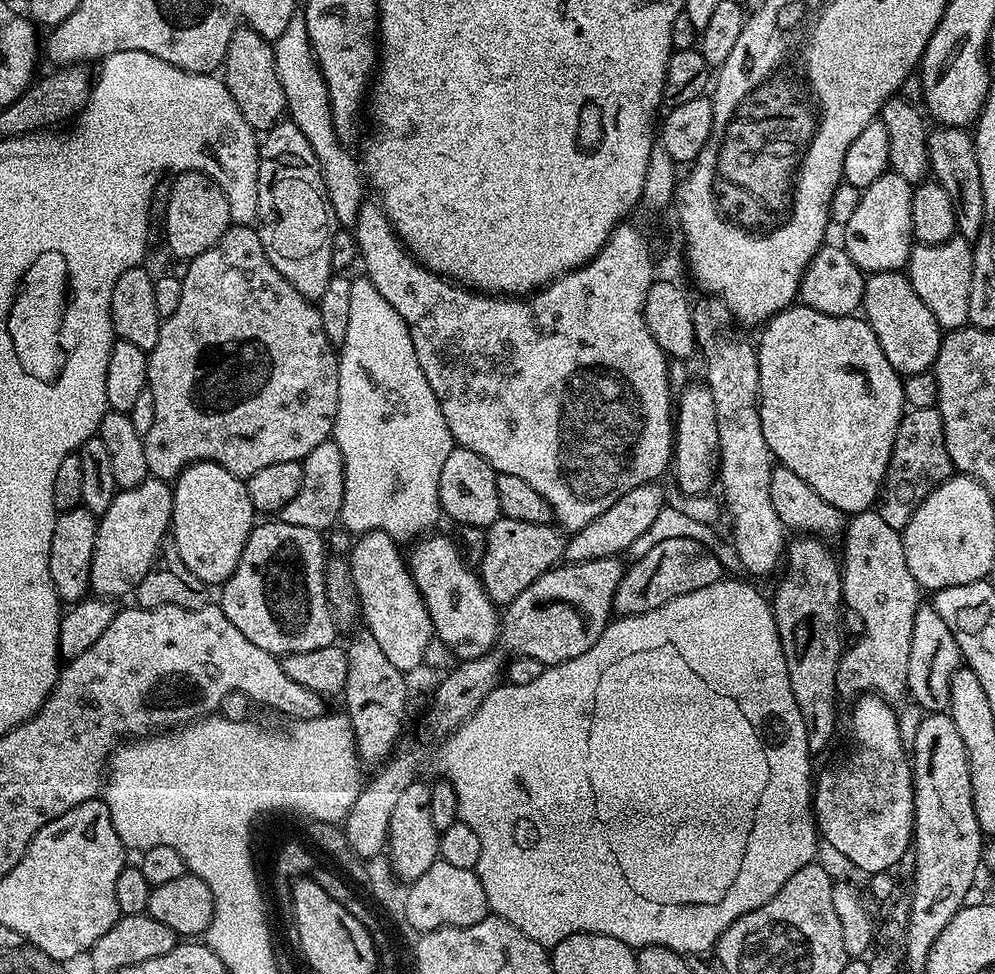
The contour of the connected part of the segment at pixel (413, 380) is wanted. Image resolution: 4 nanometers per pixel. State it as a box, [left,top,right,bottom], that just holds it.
[331,274,454,542]

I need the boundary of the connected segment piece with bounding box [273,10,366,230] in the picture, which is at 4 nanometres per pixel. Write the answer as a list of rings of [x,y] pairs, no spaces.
[[[298,10],[291,16],[285,33],[273,43],[277,78],[282,84],[286,98],[287,113],[293,124],[302,130],[306,140],[314,150],[318,159],[319,169],[322,170],[323,182],[334,207],[337,225],[344,230],[353,229],[357,216],[364,203],[364,176],[359,161],[347,153],[345,145],[339,143],[333,126],[333,110],[330,106],[329,91],[326,90],[325,80],[320,68],[313,58],[312,43],[309,40],[309,30],[306,29],[303,11]]]

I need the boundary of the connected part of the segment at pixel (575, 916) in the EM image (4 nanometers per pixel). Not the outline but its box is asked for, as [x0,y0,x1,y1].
[440,578,818,954]

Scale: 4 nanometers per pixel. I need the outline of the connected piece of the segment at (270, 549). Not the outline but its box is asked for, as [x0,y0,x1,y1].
[218,518,338,657]

